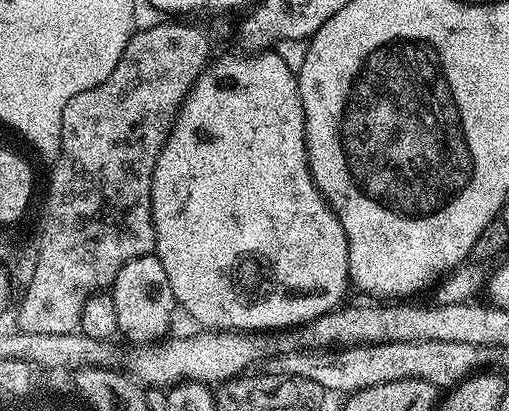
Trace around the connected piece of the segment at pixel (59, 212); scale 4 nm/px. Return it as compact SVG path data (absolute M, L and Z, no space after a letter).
M163 22L150 29L133 31L130 42L126 42L126 50L122 50L122 58L114 70L110 70L110 78L90 90L82 90L82 94L74 94L70 102L66 102L66 110L62 110L62 122L60 123L60 156L51 165L52 181L48 184L48 201L44 204L44 229L38 239L39 260L34 272L33 281L23 289L24 301L20 304L19 331L30 334L66 334L75 333L80 327L80 315L82 306L88 301L89 296L97 290L107 289L116 280L118 270L126 266L139 256L151 256L156 250L156 231L154 230L154 218L152 217L152 183L154 182L154 166L158 162L158 154L166 146L170 138L172 128L179 118L180 109L184 105L192 88L199 82L200 75L210 63L213 55L212 44L208 36L200 28L192 24L169 24Z

